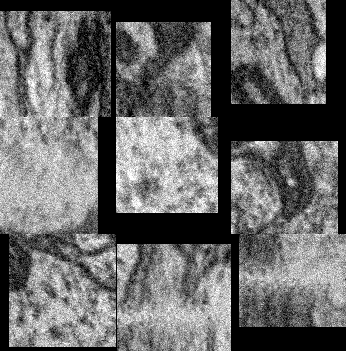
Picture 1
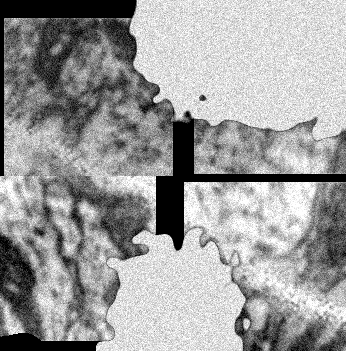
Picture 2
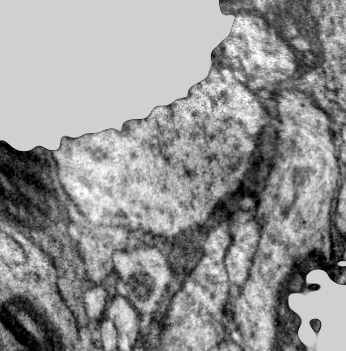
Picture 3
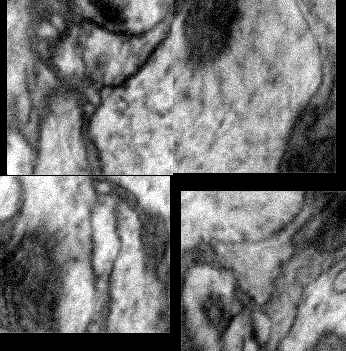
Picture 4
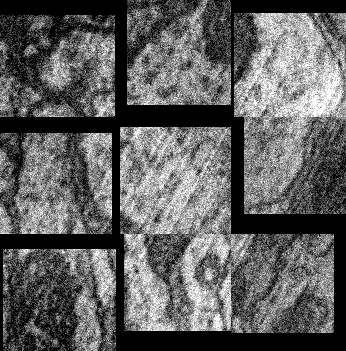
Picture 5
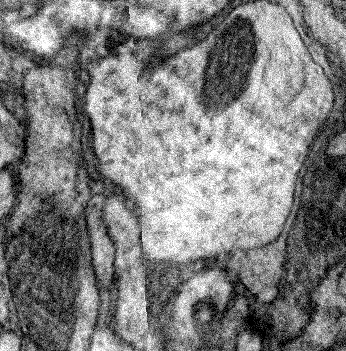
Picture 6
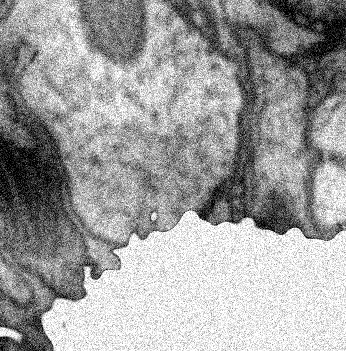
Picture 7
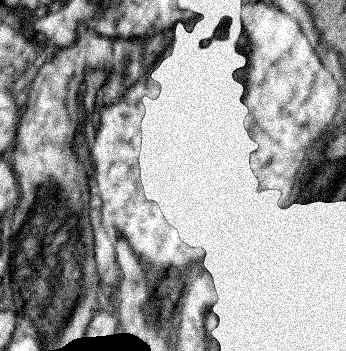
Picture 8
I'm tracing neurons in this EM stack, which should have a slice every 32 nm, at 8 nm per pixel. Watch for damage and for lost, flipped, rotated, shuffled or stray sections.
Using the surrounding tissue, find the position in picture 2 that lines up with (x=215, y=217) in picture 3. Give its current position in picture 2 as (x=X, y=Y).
(x=85, y=188)

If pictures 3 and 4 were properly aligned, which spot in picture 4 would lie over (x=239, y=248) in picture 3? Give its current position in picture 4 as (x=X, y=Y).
(x=109, y=231)

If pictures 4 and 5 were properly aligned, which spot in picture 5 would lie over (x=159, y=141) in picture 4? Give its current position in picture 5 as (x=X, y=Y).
(x=159, y=145)

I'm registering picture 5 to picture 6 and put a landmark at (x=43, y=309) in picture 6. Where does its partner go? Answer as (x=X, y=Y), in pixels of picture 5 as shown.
(x=42, y=331)

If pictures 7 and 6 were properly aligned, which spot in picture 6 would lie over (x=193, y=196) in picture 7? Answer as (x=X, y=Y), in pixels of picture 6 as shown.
(x=149, y=234)

